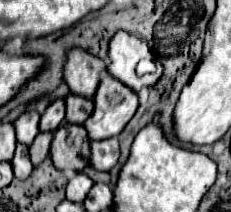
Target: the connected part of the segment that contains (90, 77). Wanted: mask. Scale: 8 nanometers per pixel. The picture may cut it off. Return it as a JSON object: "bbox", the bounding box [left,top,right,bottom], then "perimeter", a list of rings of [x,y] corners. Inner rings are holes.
{"bbox":[64,48,106,98],"perimeter":[[[74,48],[68,52],[68,62],[64,66],[64,80],[72,94],[84,96],[84,98],[94,98],[98,90],[98,82],[102,74],[106,72],[106,62],[80,50]]]}

